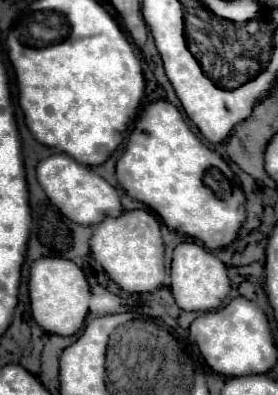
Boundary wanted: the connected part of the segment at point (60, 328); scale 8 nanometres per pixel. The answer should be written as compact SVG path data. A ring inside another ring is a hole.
M47 256L35 260L29 270L29 298L31 314L45 332L73 336L87 316L91 292L86 275L75 262L59 256Z

